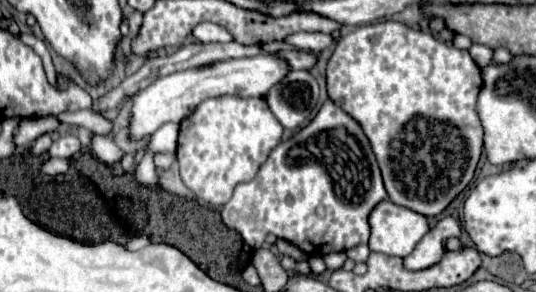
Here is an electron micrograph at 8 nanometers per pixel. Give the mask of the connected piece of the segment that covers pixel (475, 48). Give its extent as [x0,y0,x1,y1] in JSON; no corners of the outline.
[470,44,492,68]

